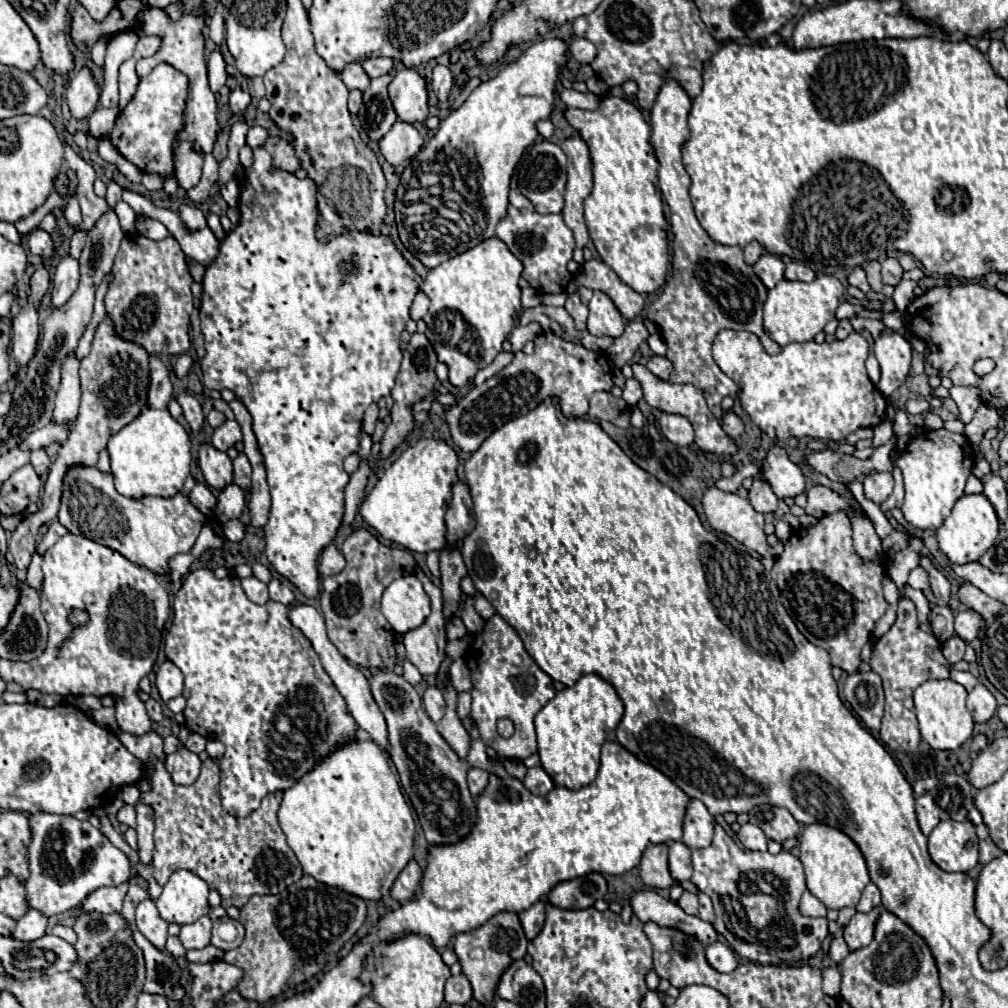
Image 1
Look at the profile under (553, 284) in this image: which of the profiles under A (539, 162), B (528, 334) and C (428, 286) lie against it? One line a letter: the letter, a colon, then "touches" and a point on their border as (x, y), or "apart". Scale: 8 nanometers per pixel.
A: touches (533, 204)
B: apart
C: touches (512, 253)

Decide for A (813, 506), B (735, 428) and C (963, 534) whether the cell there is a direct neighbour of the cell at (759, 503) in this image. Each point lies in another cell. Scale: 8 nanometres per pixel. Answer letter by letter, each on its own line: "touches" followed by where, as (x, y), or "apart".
A: apart
B: apart
C: apart

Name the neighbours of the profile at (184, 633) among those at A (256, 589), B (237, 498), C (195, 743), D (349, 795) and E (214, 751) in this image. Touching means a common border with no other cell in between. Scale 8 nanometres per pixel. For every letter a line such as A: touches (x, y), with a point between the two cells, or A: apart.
A: touches (250, 598)
B: apart
C: touches (199, 734)
D: touches (320, 761)
E: touches (220, 742)

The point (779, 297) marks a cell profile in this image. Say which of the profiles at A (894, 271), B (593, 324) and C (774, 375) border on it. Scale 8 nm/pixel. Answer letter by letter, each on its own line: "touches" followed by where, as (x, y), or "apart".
A: apart
B: apart
C: touches (797, 341)

